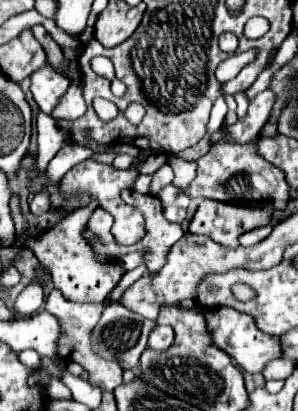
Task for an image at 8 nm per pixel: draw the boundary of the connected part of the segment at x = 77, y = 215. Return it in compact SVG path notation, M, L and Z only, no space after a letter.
M91 207L75 209L65 215L57 225L43 229L37 235L29 235L25 239L25 247L33 251L33 255L51 269L53 287L57 287L67 301L73 303L103 303L115 283L123 277L123 267L119 263L101 263L93 249L83 241L81 229L89 221Z

